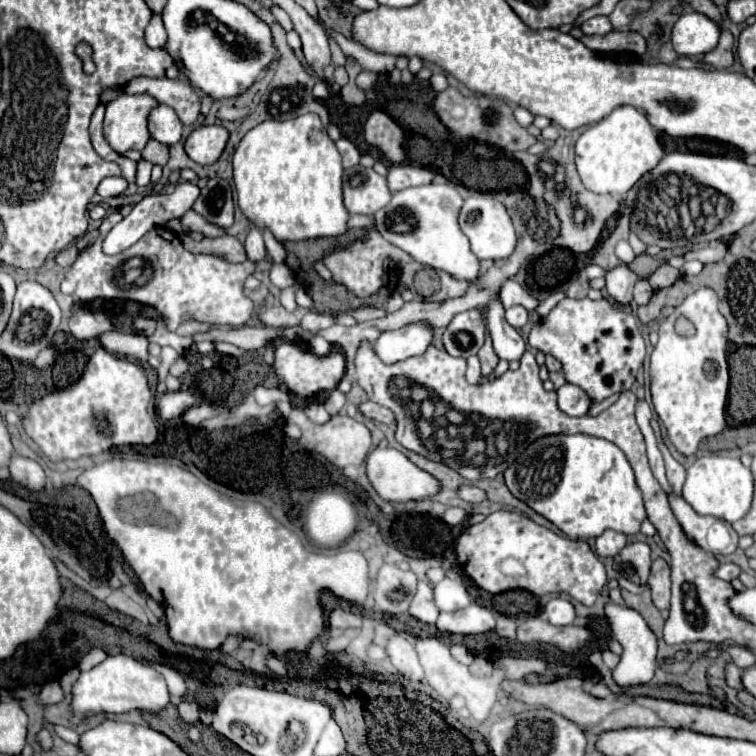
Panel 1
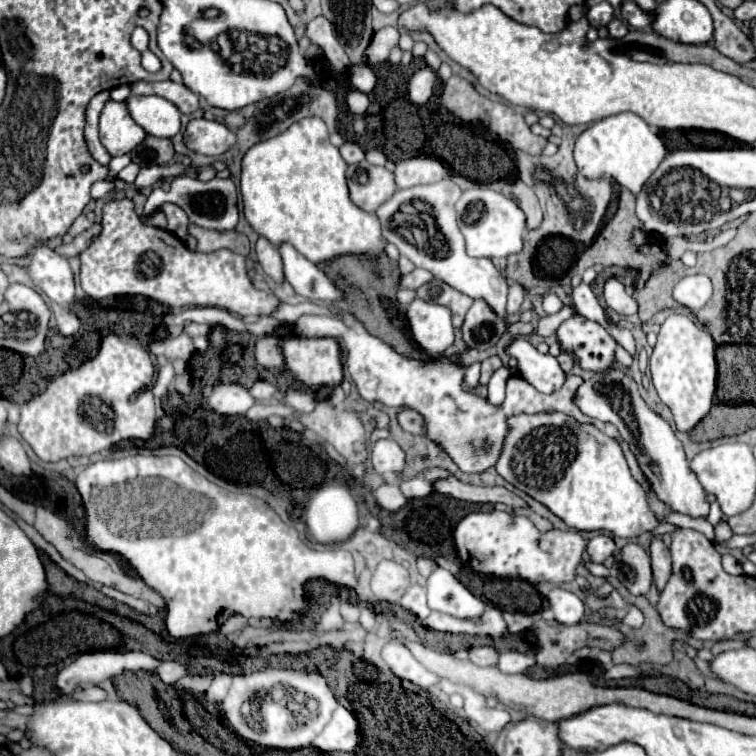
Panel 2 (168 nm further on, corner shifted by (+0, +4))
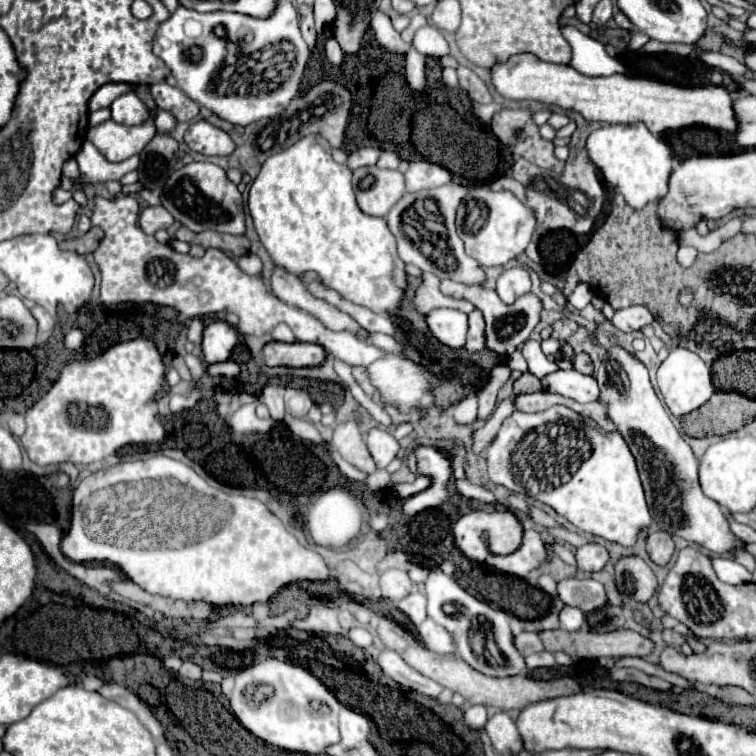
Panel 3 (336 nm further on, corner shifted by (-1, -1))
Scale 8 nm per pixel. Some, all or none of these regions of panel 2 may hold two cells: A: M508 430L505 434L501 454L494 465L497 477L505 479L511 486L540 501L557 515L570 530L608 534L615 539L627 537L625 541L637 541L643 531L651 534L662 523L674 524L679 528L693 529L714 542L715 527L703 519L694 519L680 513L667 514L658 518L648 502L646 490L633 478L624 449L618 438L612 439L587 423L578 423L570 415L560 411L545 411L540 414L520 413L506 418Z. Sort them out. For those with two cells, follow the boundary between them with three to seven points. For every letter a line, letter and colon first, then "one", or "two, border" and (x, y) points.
A: one

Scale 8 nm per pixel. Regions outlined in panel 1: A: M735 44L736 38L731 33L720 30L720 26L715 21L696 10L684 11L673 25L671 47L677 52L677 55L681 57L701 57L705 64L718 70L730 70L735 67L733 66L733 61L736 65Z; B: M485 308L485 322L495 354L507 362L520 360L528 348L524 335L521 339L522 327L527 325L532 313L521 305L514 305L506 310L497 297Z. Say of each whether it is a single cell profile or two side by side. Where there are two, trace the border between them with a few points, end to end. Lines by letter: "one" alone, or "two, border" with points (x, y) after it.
A: two, border (722, 30), (716, 45), (701, 57)
B: two, border (506, 310), (505, 319), (520, 331)

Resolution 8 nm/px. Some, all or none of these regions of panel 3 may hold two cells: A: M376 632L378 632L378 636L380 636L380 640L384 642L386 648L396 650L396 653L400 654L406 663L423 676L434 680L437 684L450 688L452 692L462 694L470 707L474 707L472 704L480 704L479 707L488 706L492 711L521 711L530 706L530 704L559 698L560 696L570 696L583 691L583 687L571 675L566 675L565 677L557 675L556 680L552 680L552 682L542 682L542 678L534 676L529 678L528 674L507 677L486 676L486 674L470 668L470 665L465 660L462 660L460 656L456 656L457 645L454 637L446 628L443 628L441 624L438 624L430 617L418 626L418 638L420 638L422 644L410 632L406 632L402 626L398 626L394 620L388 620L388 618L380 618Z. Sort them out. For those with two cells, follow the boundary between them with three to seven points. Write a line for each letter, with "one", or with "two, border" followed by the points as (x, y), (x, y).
A: two, border (421, 644), (437, 653), (455, 653)

